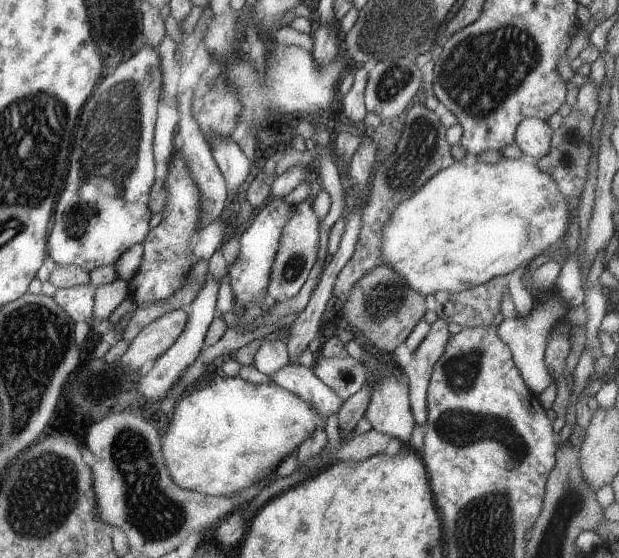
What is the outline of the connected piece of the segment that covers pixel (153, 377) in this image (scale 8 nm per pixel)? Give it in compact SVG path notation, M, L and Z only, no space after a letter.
M208 274L205 286L202 291L195 297L194 303L191 305L190 313L185 330L181 332L179 338L172 344L153 364L153 367L146 376L139 380L137 392L147 398L149 402L157 402L161 398L165 398L166 394L180 381L182 374L195 362L195 359L202 351L204 338L208 331L209 325L215 317L221 316L215 307L217 302L217 292L219 290L219 281L216 281Z

